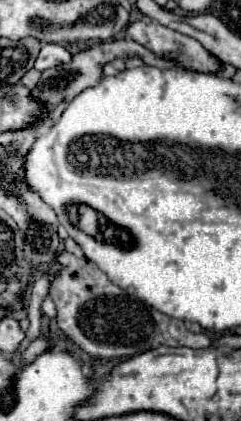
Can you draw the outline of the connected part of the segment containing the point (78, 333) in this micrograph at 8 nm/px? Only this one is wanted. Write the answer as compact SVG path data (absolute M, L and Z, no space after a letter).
M62 252L58 256L58 262L64 264L62 276L60 272L54 276L50 282L50 298L54 300L58 308L58 328L80 348L84 350L90 358L130 358L136 354L142 354L150 350L154 344L166 344L166 346L188 346L188 348L208 348L212 340L206 334L192 334L186 330L182 320L170 318L152 306L144 304L142 300L136 300L128 296L122 288L112 284L108 276L90 260L86 258L76 258L70 252Z

